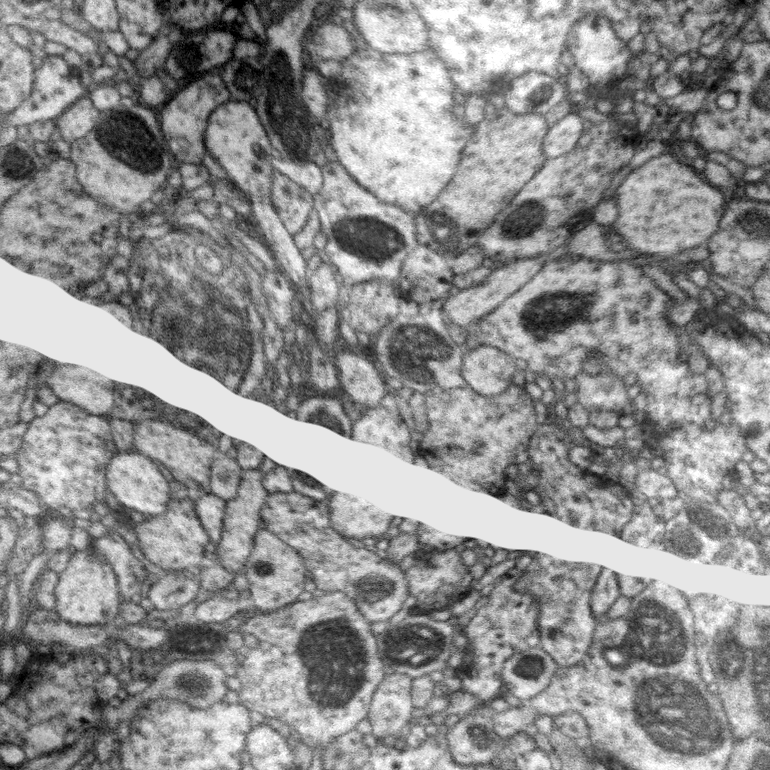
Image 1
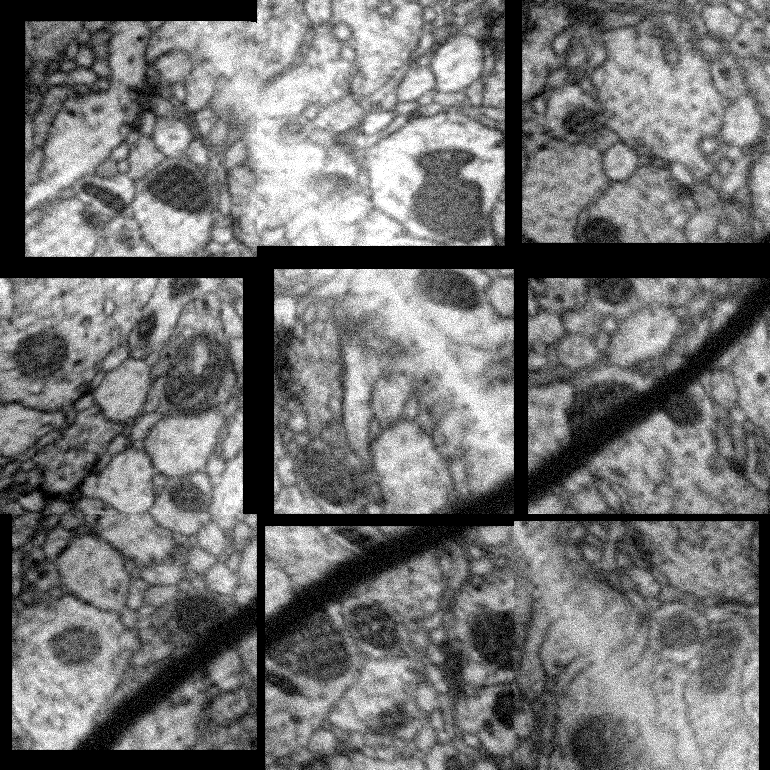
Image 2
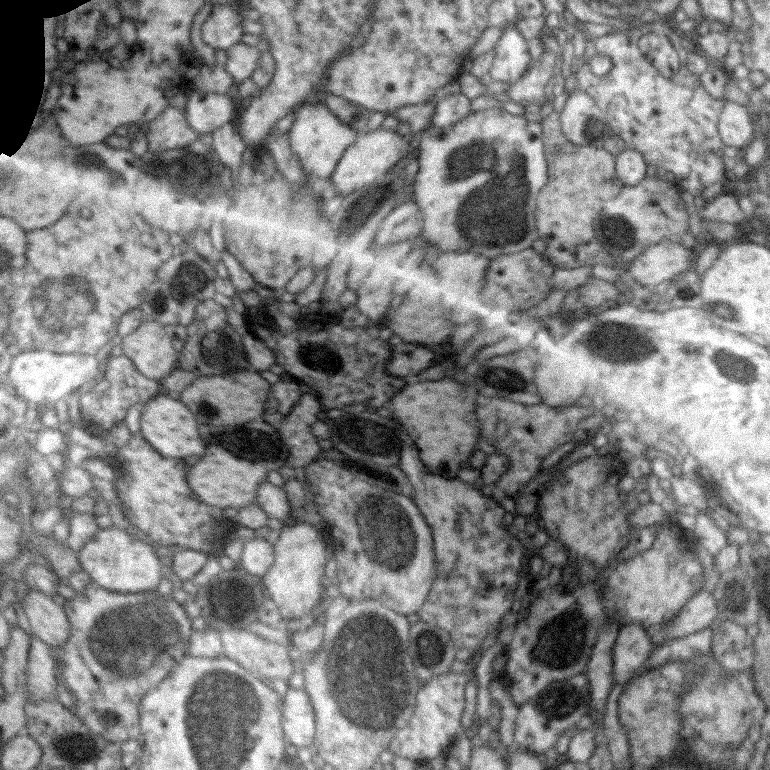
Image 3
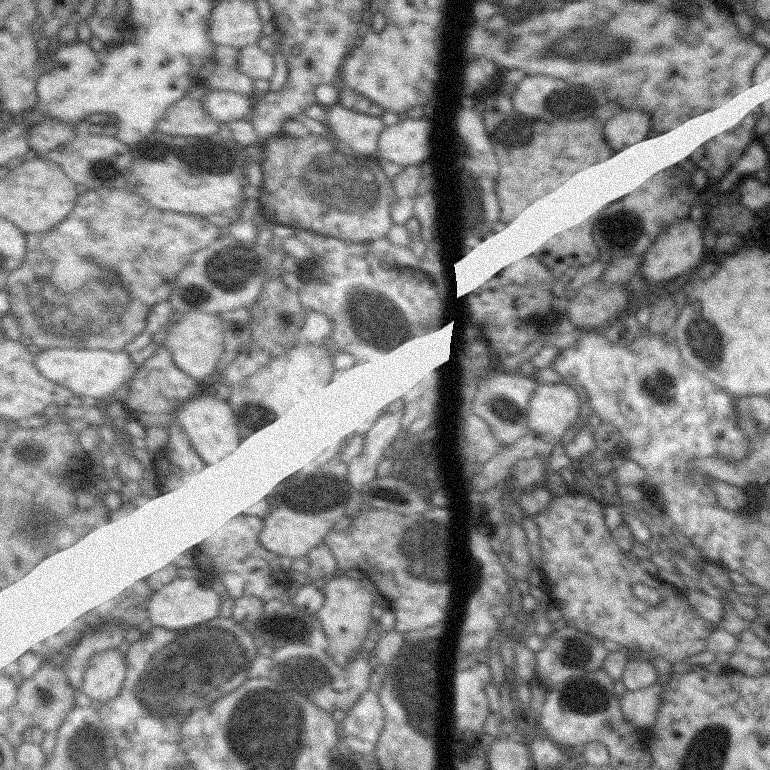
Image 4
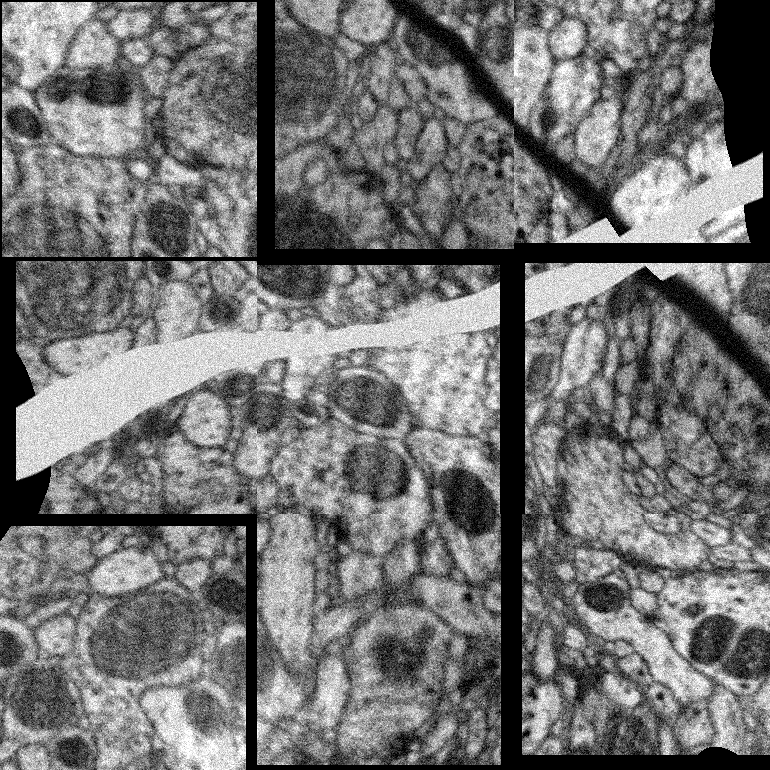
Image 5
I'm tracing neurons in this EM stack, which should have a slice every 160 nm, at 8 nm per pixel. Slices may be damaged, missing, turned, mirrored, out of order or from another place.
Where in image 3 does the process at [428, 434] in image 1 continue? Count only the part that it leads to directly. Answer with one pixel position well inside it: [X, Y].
[526, 434]

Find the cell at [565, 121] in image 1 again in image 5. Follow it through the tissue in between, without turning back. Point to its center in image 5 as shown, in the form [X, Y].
[568, 38]

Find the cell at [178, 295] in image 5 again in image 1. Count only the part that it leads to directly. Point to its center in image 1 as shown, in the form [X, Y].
[89, 385]

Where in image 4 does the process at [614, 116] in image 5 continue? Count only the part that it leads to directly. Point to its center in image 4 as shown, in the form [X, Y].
[680, 247]

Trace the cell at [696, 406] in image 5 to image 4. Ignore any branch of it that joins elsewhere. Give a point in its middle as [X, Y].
[755, 415]

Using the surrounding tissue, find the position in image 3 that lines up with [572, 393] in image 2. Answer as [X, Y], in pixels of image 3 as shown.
[579, 322]

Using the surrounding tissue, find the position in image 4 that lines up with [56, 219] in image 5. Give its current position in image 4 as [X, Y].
[100, 254]

